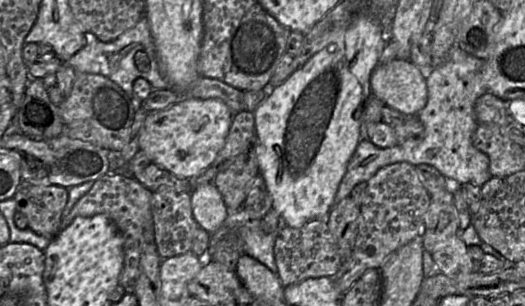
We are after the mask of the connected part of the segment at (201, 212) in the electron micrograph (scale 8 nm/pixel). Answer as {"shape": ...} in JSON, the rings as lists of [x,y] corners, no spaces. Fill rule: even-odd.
{"shape":[[[212,183],[193,187],[191,191],[192,214],[202,229],[209,234],[216,232],[229,214],[225,202]]]}

